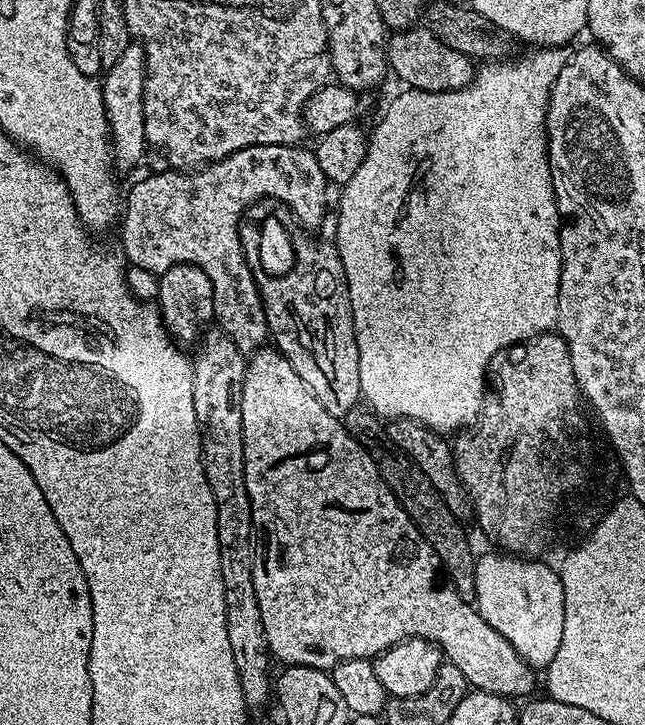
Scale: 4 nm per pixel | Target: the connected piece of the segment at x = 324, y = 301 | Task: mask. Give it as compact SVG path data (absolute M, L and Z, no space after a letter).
M269 199L253 204L240 222L240 242L244 245L249 268L256 271L256 289L261 293L260 301L264 304L271 343L280 349L290 366L298 370L298 378L310 386L314 398L318 398L330 414L343 418L362 400L348 283L335 243L311 244L308 236L309 233L297 224L296 217L287 208Z

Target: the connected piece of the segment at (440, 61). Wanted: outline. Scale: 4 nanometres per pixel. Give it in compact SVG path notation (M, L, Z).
M424 26L393 31L386 44L386 55L391 75L396 75L404 83L401 85L408 88L420 88L424 92L459 92L474 79L473 61L458 50L450 50L446 42L434 38Z

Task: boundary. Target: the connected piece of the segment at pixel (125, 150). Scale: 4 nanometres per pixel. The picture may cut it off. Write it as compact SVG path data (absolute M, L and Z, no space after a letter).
M130 42L126 50L122 50L118 62L107 65L105 72L108 73L102 76L100 89L102 102L106 106L108 139L112 142L112 164L119 171L121 168L128 172L139 166L144 151L150 148L144 121L144 45Z

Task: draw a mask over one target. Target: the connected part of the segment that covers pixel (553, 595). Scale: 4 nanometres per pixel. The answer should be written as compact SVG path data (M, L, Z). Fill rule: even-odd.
M504 552L492 553L482 556L481 563L475 568L475 590L474 606L480 617L502 634L533 669L545 669L554 660L554 655L558 654L565 622L565 591L562 590L559 571L536 558L517 557Z

